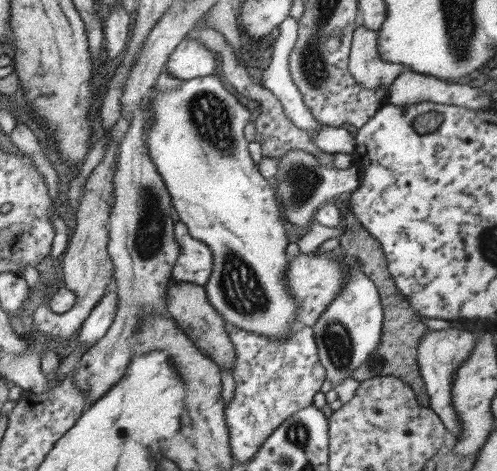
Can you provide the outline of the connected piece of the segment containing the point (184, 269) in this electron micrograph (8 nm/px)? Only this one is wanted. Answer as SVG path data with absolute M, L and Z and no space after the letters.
M180 220L175 223L174 236L180 245L180 255L172 280L177 284L191 282L205 286L214 272L214 256L209 246L193 238L188 226Z

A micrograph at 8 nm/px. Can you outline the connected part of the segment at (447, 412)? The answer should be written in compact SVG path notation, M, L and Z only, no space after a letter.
M447 328L445 330L427 330L425 336L421 336L416 348L416 361L418 372L423 381L425 392L429 395L428 406L437 413L444 427L451 436L457 437L461 434L461 421L453 409L451 403L451 384L455 372L469 358L471 350L475 346L475 334L469 331Z

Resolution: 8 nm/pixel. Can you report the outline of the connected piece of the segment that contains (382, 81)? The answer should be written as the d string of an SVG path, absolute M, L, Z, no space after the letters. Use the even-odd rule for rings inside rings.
M358 25L351 36L347 72L365 91L385 91L395 76L405 70L401 64L383 62L377 54L377 31Z

